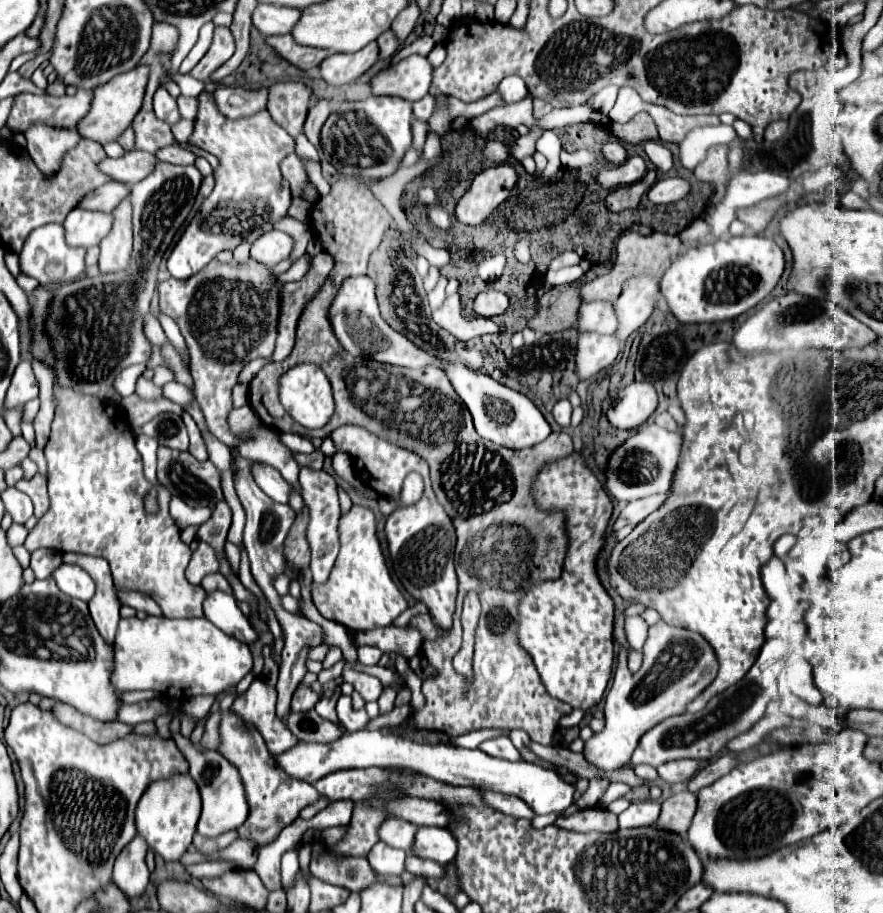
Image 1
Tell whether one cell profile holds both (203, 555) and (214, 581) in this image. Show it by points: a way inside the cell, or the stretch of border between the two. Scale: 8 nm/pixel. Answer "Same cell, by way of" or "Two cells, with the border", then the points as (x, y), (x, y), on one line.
Two cells, with the border (200, 585), (202, 578), (206, 576), (206, 574), (219, 573)

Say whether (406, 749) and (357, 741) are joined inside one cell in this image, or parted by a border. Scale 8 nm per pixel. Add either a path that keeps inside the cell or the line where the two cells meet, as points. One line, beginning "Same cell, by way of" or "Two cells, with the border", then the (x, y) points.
Same cell, by way of (382, 746)

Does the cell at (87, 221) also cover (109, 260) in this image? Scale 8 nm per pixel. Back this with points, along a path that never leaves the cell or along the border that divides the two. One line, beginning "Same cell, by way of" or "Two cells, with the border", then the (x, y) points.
Two cells, with the border (99, 246), (100, 242), (110, 233), (111, 223), (113, 223), (113, 217), (111, 217), (111, 213)

